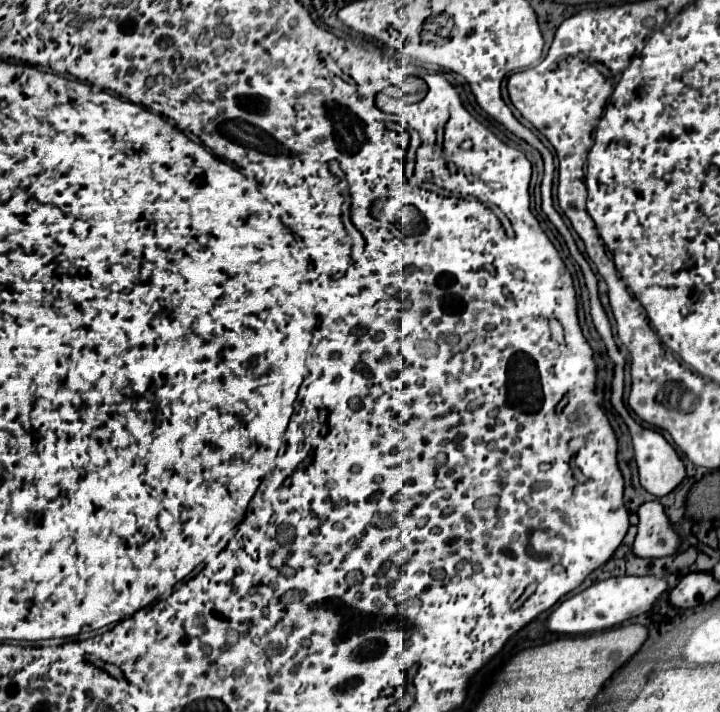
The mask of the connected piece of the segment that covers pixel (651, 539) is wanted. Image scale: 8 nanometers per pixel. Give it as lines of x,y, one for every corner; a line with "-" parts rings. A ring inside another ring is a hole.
658,501
640,505
638,535
634,553
638,557
670,557
680,549
680,535
672,529
664,507

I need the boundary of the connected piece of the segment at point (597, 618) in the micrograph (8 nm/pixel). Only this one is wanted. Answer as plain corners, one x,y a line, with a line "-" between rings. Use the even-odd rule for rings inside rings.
646,575
646,577
610,577
606,581
600,581
586,591
566,599
558,605
558,609
550,615
548,627
554,633
566,633
566,635
584,635
594,633
602,629
610,629
614,625
620,625
622,621
630,617
638,617
652,609
652,605
658,601
658,597
668,589
668,583
664,577

